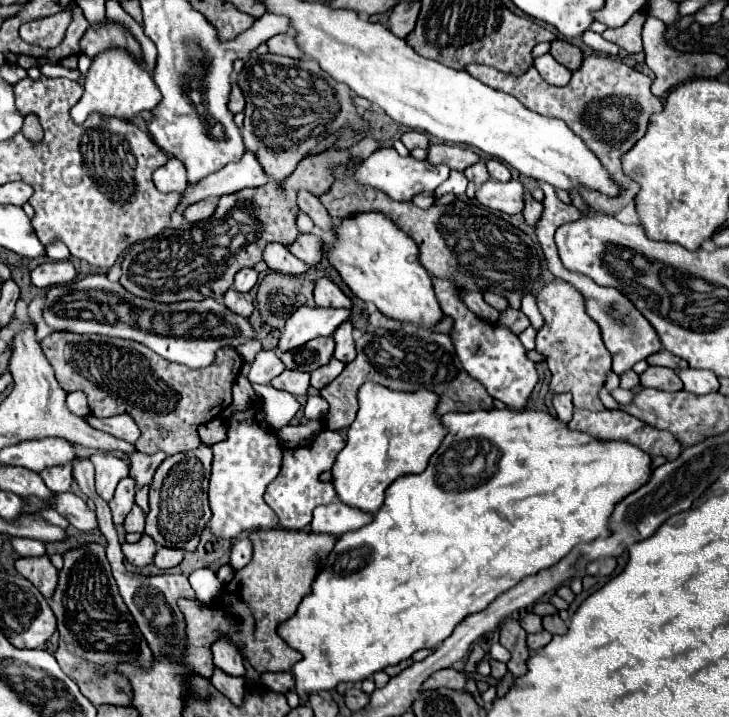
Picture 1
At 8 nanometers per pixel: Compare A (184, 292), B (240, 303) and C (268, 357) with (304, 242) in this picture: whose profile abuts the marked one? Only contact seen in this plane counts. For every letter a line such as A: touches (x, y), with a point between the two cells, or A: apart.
A: touches (292, 240)
B: apart
C: apart

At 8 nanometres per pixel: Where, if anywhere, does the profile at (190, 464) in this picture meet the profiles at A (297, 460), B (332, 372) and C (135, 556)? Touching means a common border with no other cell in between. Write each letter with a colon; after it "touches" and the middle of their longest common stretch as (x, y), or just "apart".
A: apart
B: apart
C: touches (152, 539)

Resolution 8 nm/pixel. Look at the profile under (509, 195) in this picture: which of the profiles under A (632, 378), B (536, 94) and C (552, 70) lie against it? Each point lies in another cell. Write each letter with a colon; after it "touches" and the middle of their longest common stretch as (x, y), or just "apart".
A: apart
B: apart
C: apart

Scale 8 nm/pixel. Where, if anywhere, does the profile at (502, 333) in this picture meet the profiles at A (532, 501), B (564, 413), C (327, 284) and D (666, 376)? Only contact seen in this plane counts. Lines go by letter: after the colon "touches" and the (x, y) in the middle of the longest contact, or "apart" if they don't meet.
A: touches (516, 410)
B: apart
C: apart
D: apart

